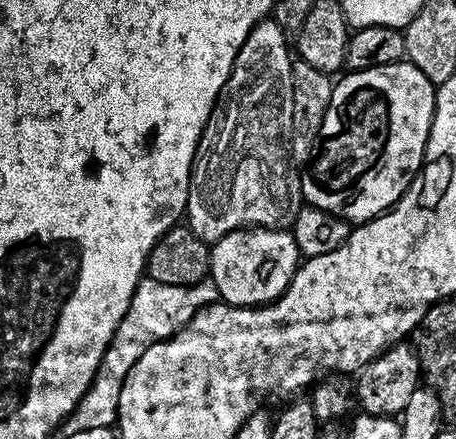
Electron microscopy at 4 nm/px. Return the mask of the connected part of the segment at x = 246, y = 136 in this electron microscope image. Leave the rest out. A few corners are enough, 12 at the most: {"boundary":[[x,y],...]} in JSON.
{"boundary":[[256,23],[207,117],[187,226],[292,228],[287,32]]}

